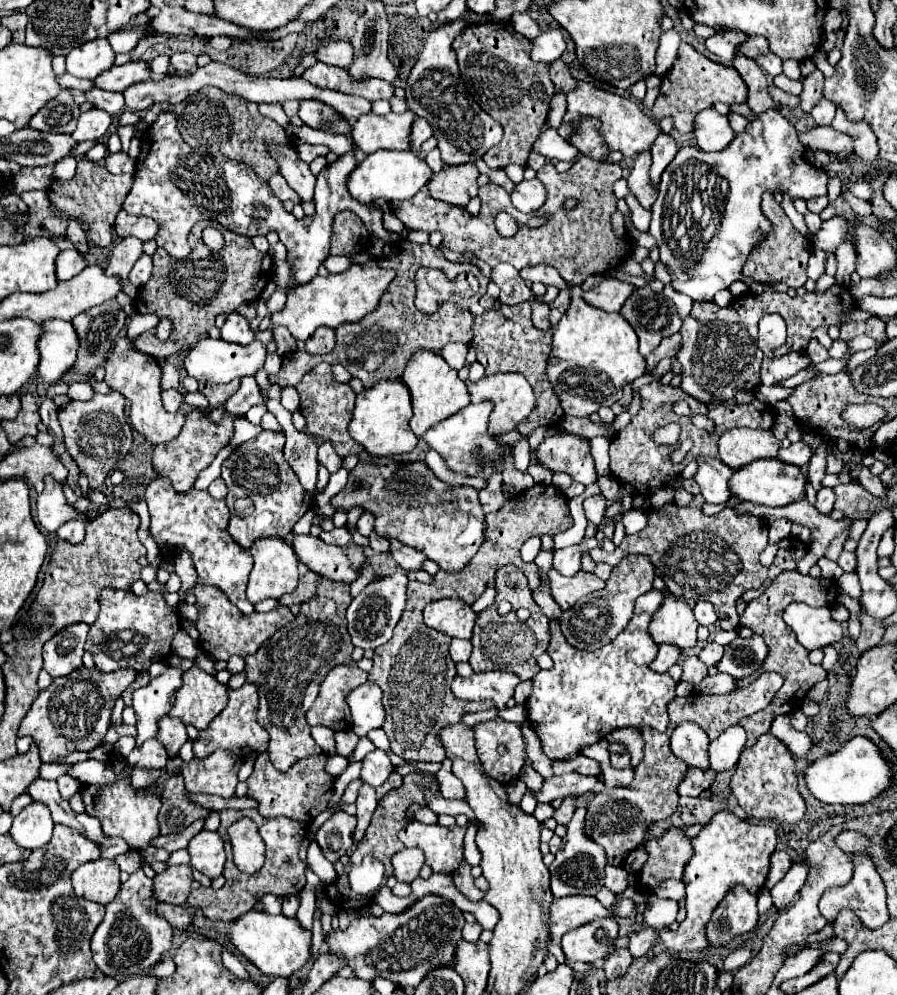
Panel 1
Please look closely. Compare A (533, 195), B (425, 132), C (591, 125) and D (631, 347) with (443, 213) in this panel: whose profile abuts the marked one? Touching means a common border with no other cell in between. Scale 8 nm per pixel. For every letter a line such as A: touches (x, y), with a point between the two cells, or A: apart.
A: touches (534, 209)
B: apart
C: touches (594, 160)
D: touches (551, 267)

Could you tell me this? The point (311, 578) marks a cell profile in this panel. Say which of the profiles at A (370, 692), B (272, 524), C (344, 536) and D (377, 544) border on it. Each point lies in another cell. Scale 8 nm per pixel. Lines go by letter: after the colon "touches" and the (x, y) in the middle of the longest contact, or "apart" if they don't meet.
A: apart
B: apart
C: apart
D: apart

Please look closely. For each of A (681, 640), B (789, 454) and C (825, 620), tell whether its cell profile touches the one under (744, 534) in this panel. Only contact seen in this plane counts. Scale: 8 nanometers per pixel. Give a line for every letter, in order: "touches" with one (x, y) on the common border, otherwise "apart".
A: touches (679, 597)
B: apart
C: apart

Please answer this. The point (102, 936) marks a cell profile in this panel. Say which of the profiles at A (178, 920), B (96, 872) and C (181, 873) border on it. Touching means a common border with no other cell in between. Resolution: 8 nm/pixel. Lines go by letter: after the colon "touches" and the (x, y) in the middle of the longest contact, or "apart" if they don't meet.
A: touches (165, 917)
B: touches (115, 896)
C: touches (152, 892)

